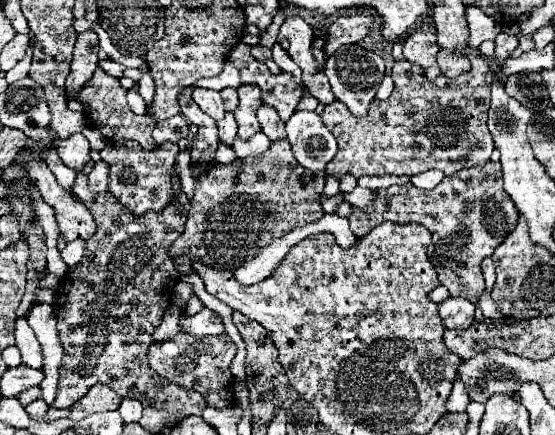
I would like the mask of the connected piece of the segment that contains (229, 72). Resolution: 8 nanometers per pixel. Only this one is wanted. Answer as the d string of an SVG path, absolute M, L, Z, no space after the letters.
M226 60L226 66L222 70L220 76L214 76L214 78L202 78L194 84L194 88L210 88L210 90L222 90L222 88L238 88L242 82L240 82L240 76L238 76L238 70L234 68L234 64L230 64L230 60Z

